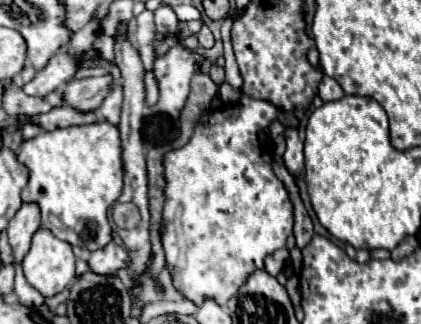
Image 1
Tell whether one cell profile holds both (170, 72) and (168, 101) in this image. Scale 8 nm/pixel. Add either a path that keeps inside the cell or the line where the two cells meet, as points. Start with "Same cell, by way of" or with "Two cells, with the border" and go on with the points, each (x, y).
Same cell, by way of (174, 95)

